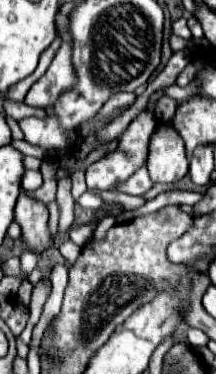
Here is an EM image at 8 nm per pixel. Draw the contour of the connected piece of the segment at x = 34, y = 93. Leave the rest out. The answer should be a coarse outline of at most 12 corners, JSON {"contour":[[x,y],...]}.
{"contour":[[62,42],[24,104],[50,108],[76,82],[70,44]]}

